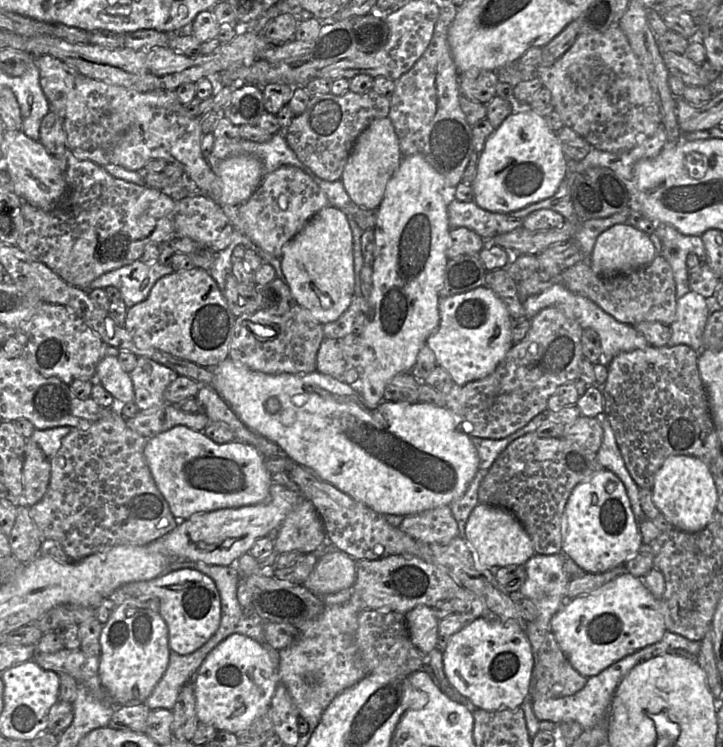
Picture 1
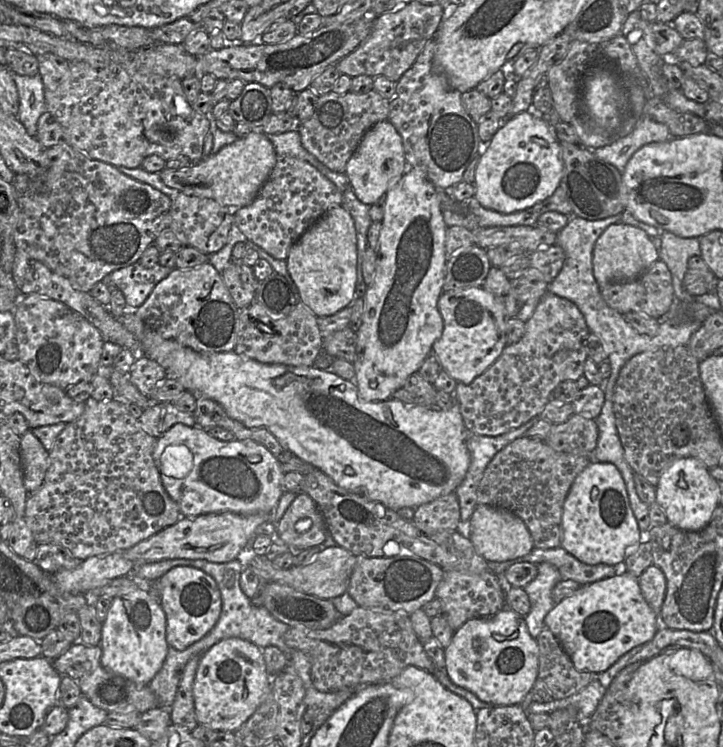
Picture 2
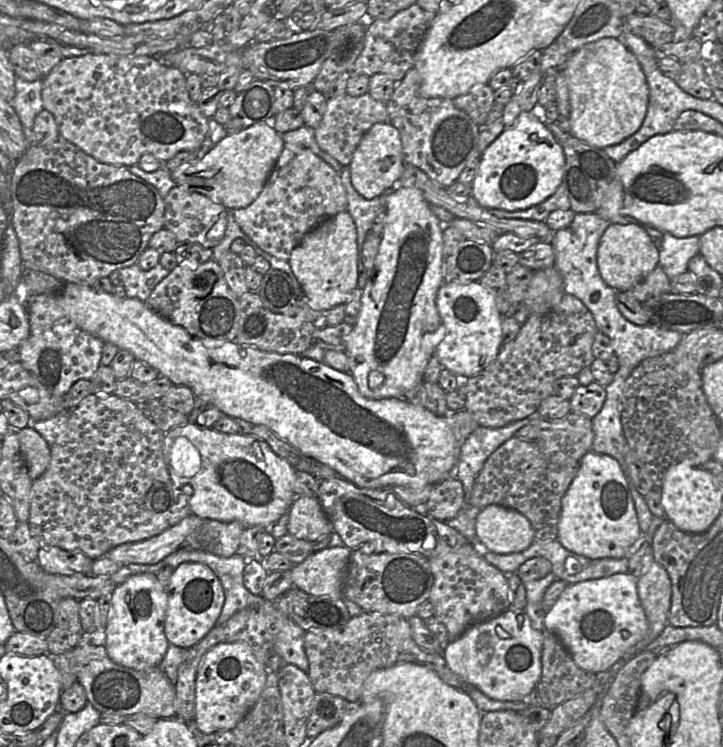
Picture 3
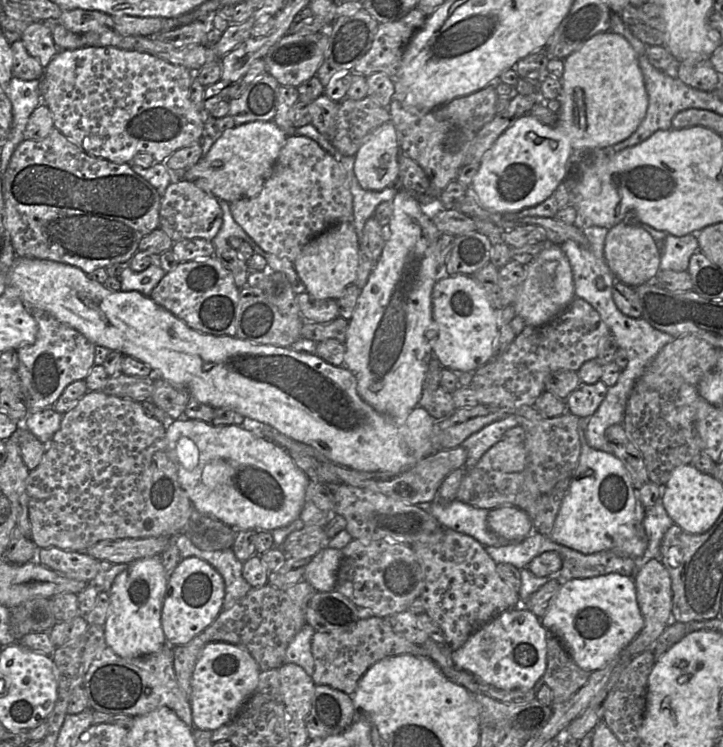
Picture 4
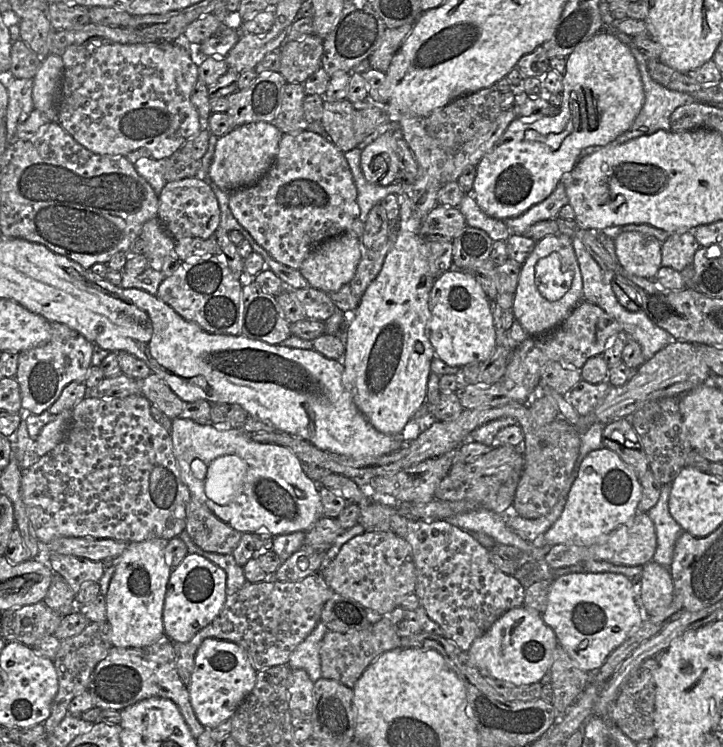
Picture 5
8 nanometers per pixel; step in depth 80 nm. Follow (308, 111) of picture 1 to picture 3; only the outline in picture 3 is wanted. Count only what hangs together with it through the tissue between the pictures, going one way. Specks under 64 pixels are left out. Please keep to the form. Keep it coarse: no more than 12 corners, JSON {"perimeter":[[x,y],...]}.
{"perimeter":[[369,93],[328,98],[319,147],[349,166],[363,136],[389,123]]}

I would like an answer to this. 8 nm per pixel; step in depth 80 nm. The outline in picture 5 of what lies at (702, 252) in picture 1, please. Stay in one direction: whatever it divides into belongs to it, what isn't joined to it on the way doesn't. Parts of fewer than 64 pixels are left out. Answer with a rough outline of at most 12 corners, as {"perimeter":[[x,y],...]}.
{"perimeter":[[691,228],[669,234],[661,246],[661,266],[681,272],[700,247]]}

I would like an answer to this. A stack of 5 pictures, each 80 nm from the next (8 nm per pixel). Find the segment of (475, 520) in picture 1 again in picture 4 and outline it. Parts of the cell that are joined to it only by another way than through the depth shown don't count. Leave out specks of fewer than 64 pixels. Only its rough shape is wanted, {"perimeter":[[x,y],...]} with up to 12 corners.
{"perimeter":[[514,506],[489,510],[489,529],[507,542],[520,542],[534,530]]}

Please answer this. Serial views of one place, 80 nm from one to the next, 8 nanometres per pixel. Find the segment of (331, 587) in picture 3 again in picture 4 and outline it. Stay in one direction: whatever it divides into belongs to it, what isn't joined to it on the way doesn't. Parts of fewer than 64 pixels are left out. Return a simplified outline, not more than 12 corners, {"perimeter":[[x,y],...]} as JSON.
{"perimeter":[[324,548],[303,580],[316,592],[335,589],[342,551]]}

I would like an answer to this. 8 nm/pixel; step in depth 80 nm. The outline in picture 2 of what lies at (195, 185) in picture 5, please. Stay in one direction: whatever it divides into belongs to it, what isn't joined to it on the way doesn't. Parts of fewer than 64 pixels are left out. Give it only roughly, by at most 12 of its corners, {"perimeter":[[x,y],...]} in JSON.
{"perimeter":[[179,192],[169,229],[211,255],[226,245],[233,211]]}

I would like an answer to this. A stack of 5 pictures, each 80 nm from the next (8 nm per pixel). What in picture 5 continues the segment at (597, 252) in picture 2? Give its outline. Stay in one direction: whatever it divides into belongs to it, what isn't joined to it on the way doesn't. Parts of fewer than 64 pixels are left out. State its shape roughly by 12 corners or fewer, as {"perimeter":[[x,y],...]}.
{"perimeter":[[623,231],[615,253],[628,273],[653,279],[661,242]]}

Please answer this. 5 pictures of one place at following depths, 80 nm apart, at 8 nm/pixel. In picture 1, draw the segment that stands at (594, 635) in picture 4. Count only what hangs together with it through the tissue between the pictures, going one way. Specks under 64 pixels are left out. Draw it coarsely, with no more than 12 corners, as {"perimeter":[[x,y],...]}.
{"perimeter":[[622,573],[550,630],[586,678],[659,642],[662,599]]}

